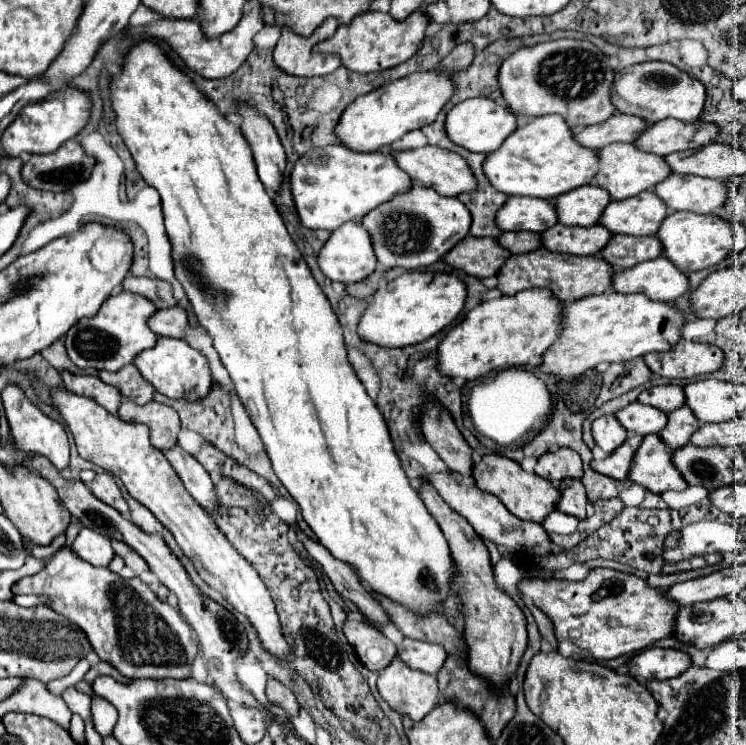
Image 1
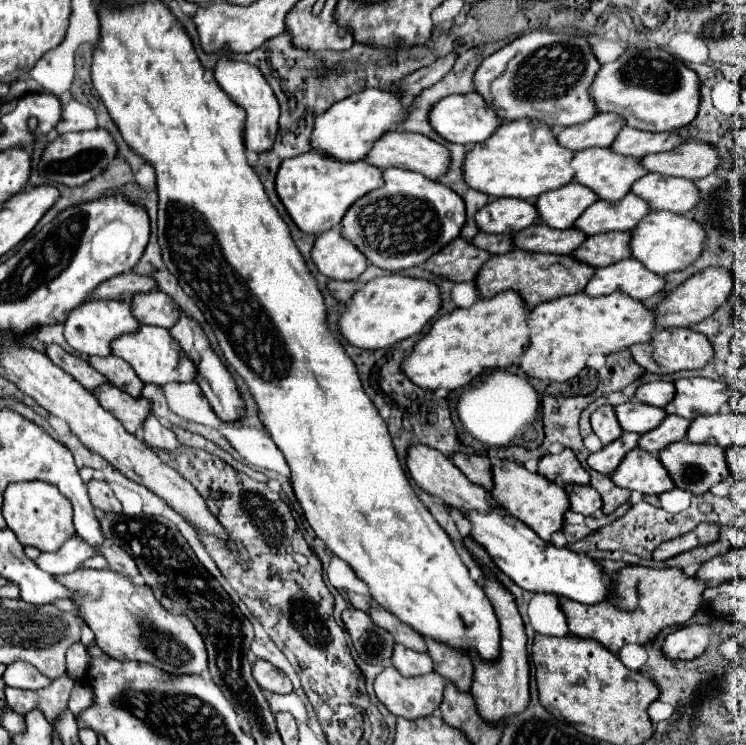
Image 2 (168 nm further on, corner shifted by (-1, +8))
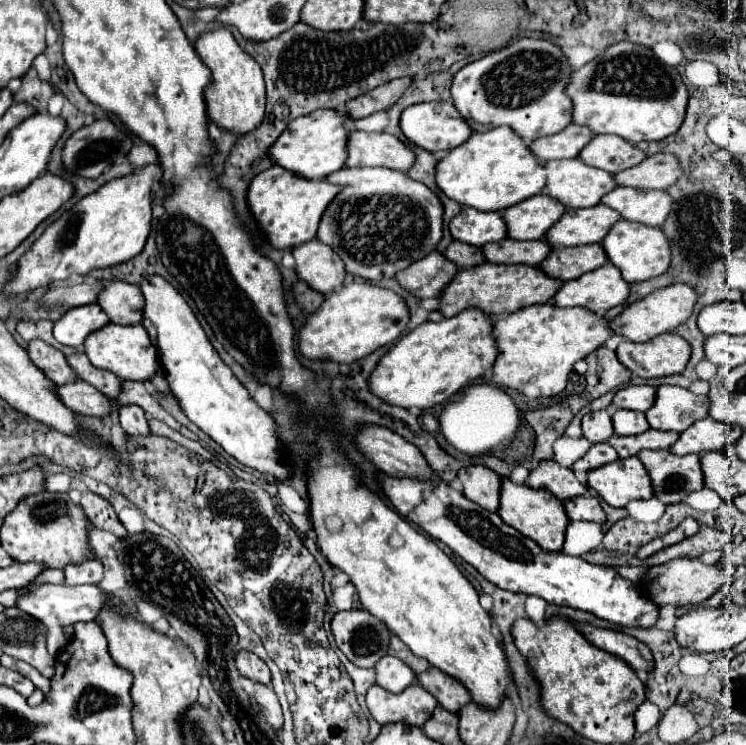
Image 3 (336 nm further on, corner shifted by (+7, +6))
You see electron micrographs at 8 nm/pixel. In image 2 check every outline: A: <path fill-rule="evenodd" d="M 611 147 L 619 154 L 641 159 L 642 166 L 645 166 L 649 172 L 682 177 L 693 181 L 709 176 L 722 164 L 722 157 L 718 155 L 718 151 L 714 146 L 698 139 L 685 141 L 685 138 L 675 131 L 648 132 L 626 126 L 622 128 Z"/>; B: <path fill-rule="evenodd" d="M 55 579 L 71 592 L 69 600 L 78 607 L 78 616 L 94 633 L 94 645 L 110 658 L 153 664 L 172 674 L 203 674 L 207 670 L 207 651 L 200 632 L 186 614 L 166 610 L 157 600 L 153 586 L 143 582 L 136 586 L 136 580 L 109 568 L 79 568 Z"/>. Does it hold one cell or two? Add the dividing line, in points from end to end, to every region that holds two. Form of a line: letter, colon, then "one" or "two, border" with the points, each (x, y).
A: two, border (685, 141), (672, 149), (650, 153), (640, 158)
B: one

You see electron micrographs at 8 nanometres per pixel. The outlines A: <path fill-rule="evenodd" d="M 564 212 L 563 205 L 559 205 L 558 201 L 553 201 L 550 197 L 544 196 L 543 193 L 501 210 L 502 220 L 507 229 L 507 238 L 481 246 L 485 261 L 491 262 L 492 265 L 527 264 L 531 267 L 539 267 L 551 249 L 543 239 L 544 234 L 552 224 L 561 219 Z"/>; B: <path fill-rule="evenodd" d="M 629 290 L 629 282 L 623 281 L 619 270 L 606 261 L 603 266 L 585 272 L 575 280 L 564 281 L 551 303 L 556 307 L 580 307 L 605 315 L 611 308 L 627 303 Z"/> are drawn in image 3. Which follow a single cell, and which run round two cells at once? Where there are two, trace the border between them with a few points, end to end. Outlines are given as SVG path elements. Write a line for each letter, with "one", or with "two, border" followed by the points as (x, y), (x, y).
A: two, border (507, 238), (511, 237), (515, 240), (542, 239)
B: one

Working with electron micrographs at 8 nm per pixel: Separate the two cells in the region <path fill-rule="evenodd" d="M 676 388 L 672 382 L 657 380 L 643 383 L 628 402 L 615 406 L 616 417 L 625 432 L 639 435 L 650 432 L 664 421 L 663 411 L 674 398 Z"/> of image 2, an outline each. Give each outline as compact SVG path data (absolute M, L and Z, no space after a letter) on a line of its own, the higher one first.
M657 380L643 383L635 392L635 398L640 402L657 406L660 409L666 408L674 398L676 388L672 382Z
M635 397L615 406L615 411L623 431L639 435L658 427L667 415L663 409L640 402Z

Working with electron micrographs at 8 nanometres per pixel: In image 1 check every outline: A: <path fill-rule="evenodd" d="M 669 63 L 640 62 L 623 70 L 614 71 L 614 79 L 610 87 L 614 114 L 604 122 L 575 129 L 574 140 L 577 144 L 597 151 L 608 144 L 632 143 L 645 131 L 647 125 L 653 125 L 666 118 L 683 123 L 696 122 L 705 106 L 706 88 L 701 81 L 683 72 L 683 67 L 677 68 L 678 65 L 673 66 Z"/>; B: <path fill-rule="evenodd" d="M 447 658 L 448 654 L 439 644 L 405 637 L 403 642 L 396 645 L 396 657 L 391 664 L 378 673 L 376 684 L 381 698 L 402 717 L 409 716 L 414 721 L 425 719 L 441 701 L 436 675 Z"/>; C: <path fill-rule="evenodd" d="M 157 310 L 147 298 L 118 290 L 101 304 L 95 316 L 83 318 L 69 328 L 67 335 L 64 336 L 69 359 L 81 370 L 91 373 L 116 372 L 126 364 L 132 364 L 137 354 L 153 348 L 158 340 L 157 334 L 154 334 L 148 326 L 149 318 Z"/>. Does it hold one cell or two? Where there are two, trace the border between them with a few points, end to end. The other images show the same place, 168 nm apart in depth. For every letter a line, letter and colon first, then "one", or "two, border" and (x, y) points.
A: two, border (615, 111), (636, 115), (648, 124)
B: two, border (396, 657), (413, 669), (435, 675)
C: one

